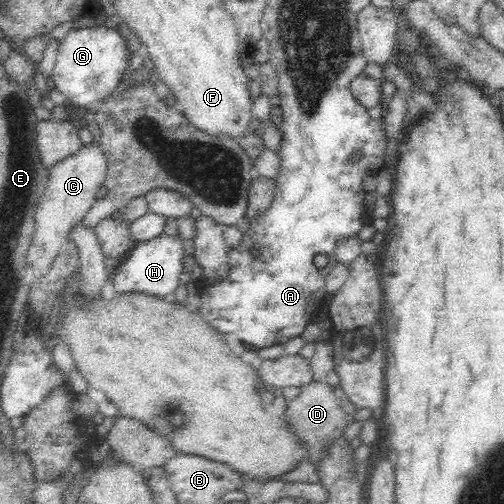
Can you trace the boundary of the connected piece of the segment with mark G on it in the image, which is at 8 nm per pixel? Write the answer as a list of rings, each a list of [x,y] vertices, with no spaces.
[[[105,25],[74,28],[61,40],[56,64],[53,68],[53,81],[62,92],[67,104],[88,108],[96,101],[108,99],[117,87],[122,75],[130,70],[127,64],[131,56],[126,41],[115,28]]]

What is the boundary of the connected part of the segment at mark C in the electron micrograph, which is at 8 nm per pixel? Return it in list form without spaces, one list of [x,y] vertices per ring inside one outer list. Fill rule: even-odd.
[[[94,121],[88,126],[93,136],[93,141],[82,145],[76,154],[67,156],[62,162],[56,162],[48,169],[48,180],[46,180],[46,192],[38,202],[36,216],[36,226],[32,236],[32,272],[36,276],[42,276],[50,270],[54,260],[58,258],[66,244],[69,242],[70,234],[74,230],[73,226],[80,223],[86,213],[98,199],[98,190],[105,184],[107,175],[107,160],[105,154],[98,144],[101,136],[101,128]]]

